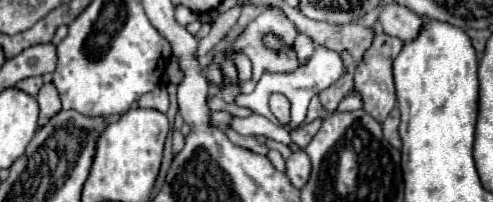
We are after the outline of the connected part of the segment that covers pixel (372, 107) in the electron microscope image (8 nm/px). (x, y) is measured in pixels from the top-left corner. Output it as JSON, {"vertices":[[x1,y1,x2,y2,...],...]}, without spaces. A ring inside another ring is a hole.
{"vertices":[[377,32,373,46,365,52,363,62,355,70,355,90,363,98,363,110,369,112,377,122,383,122,397,102,395,86,393,86,393,58,397,58,397,54,401,52,401,46,403,42,399,38]]}

